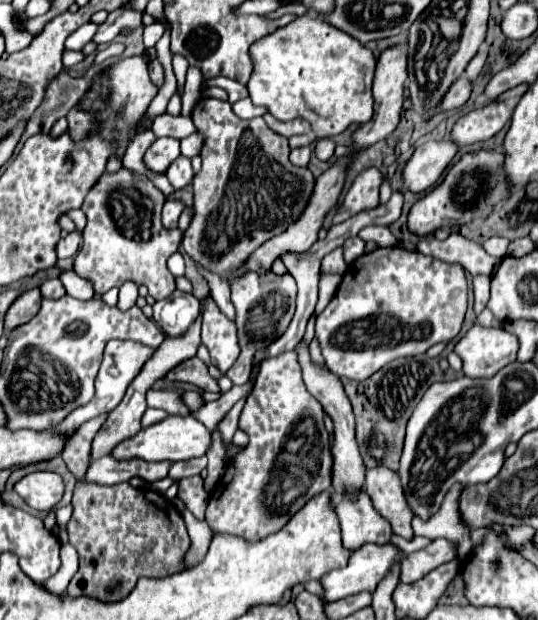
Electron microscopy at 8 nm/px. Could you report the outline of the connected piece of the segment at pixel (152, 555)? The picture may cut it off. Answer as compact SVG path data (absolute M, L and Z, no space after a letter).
M107 415L95 417L77 429L63 461L75 475L77 485L73 493L73 517L67 523L69 541L79 553L79 571L71 579L67 593L71 597L97 597L99 601L113 603L133 591L139 577L169 577L185 571L185 555L191 547L185 521L175 505L167 503L155 491L135 489L129 483L121 485L81 485L81 473L91 465L91 441L99 429L99 421Z

